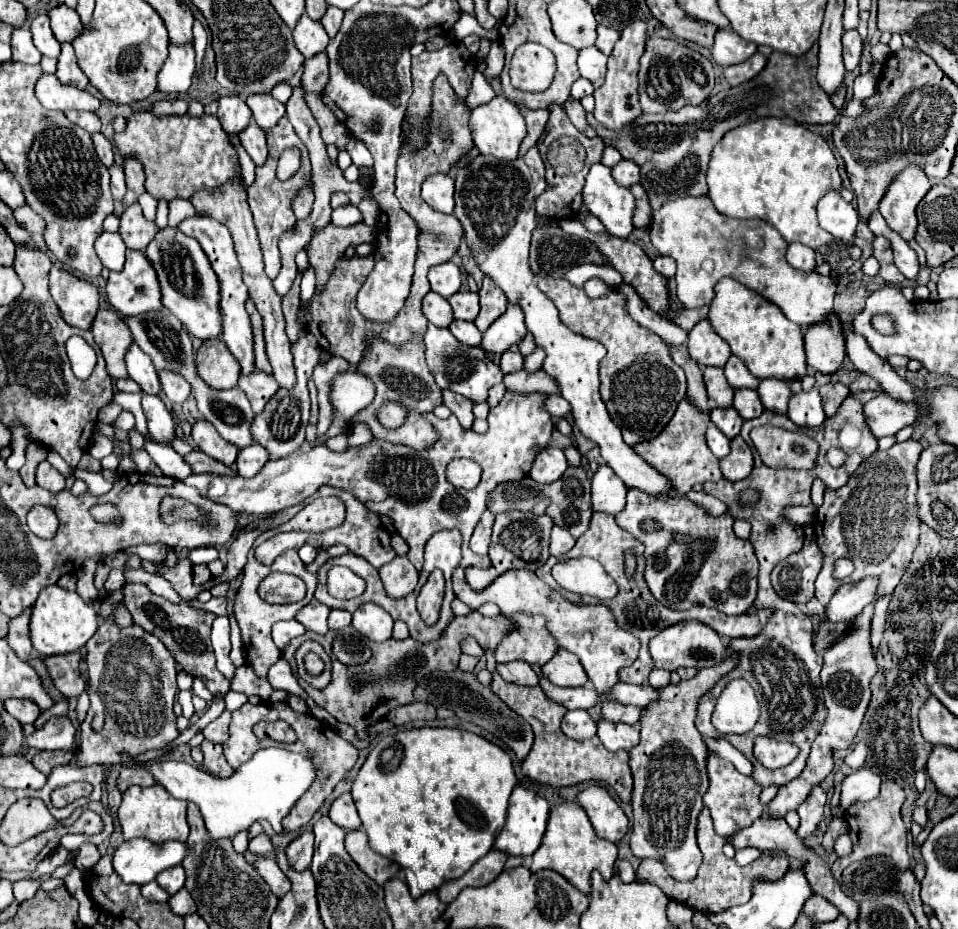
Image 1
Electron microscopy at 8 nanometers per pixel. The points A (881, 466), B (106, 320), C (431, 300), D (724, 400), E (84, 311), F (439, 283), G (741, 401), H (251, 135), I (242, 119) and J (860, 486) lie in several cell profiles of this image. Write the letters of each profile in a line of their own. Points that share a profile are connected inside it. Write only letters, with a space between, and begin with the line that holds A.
A J
B
C
D
E
F
G
H
I

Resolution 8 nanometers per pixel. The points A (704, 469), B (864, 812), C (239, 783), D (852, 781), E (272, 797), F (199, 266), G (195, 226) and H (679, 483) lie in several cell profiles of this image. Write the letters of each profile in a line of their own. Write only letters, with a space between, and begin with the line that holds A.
A H
B
C E
D
F
G

